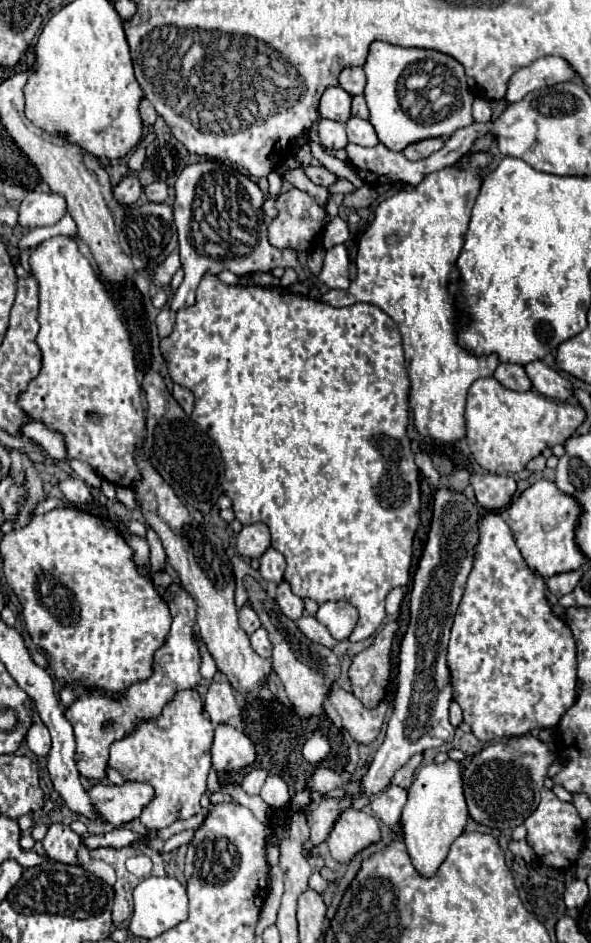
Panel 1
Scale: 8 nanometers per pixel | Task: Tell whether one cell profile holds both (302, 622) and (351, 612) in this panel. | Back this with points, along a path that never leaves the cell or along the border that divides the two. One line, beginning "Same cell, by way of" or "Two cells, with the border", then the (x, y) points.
Two cells, with the border (315, 616), (317, 618), (317, 621), (319, 621), (321, 625), (324, 625), (327, 628), (327, 631), (329, 631), (329, 633), (339, 642), (339, 644)

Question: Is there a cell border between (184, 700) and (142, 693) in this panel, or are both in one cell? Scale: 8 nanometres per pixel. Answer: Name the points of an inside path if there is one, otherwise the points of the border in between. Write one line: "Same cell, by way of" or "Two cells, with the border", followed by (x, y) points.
Two cells, with the border (115, 741), (127, 737), (131, 731), (135, 730), (139, 721), (158, 717), (161, 714), (162, 708), (173, 700), (177, 691), (196, 688)

